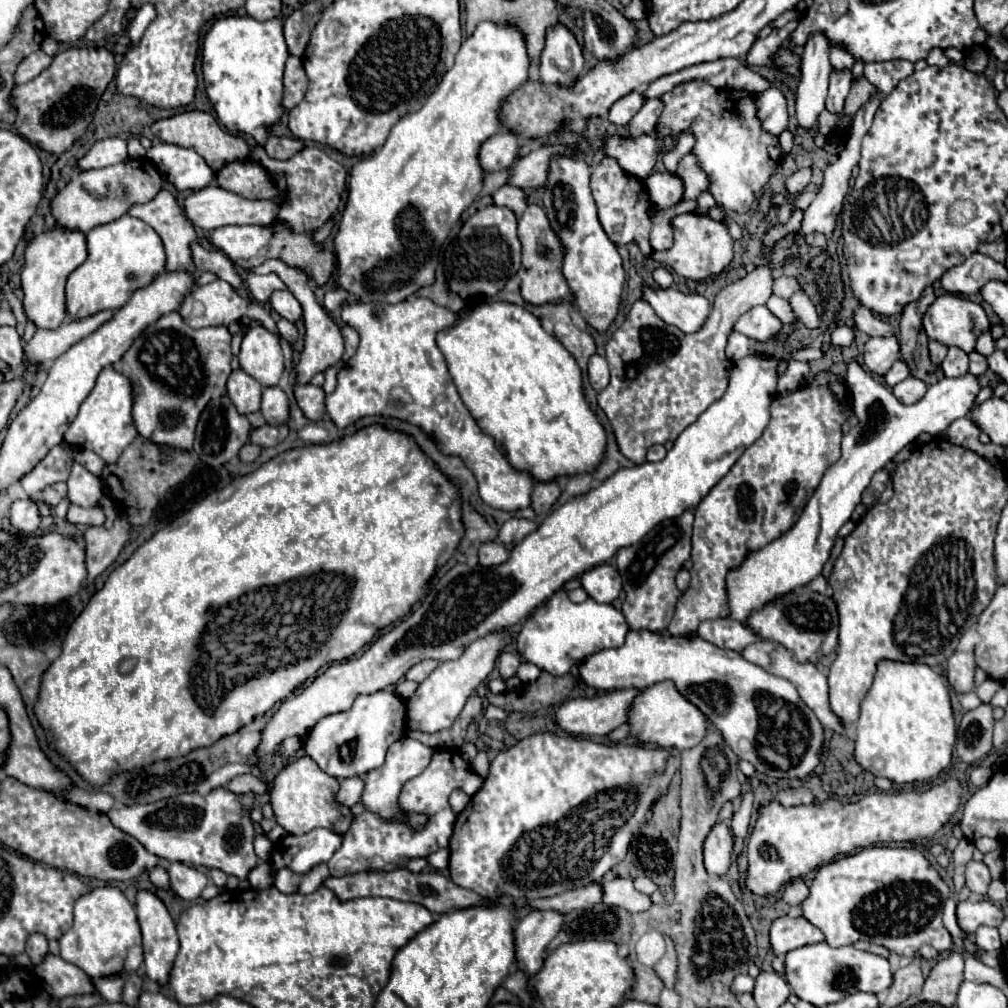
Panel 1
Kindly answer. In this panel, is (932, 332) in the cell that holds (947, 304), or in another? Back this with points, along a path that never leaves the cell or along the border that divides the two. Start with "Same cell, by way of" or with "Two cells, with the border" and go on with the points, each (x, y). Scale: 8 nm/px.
Same cell, by way of (953, 323), (932, 333)

